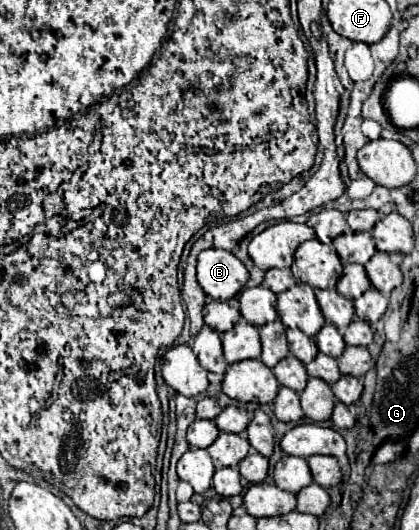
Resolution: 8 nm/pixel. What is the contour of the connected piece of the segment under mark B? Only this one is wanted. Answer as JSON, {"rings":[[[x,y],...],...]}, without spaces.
{"rings":[[[206,249],[198,255],[198,283],[212,299],[232,299],[244,289],[246,281],[246,267],[230,251]]]}

